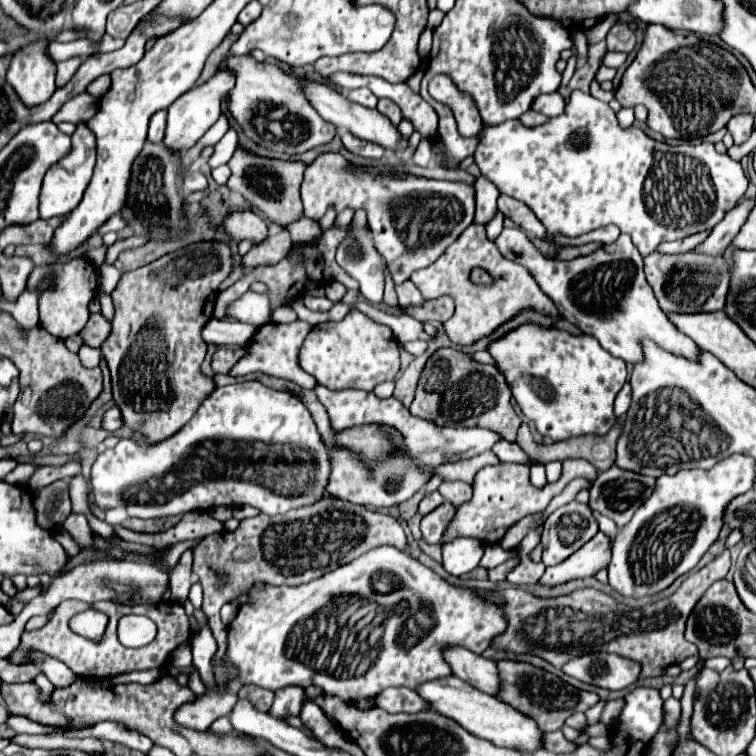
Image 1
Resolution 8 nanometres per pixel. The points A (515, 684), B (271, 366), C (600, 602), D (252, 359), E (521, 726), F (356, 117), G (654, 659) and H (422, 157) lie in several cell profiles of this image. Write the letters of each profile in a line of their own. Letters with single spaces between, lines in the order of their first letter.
A
B D
C G
E
F
H

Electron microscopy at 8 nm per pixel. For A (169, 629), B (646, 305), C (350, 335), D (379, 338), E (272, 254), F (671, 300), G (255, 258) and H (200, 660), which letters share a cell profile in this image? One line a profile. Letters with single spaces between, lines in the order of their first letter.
A
B
C D
E G
F
H

